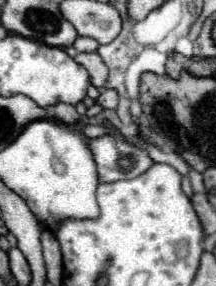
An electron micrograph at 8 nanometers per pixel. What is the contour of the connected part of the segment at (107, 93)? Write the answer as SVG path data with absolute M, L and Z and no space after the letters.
M113 88L101 90L101 96L97 98L97 104L101 104L103 108L111 108L111 110L117 108L117 102L119 102L119 96L117 96L117 92Z

